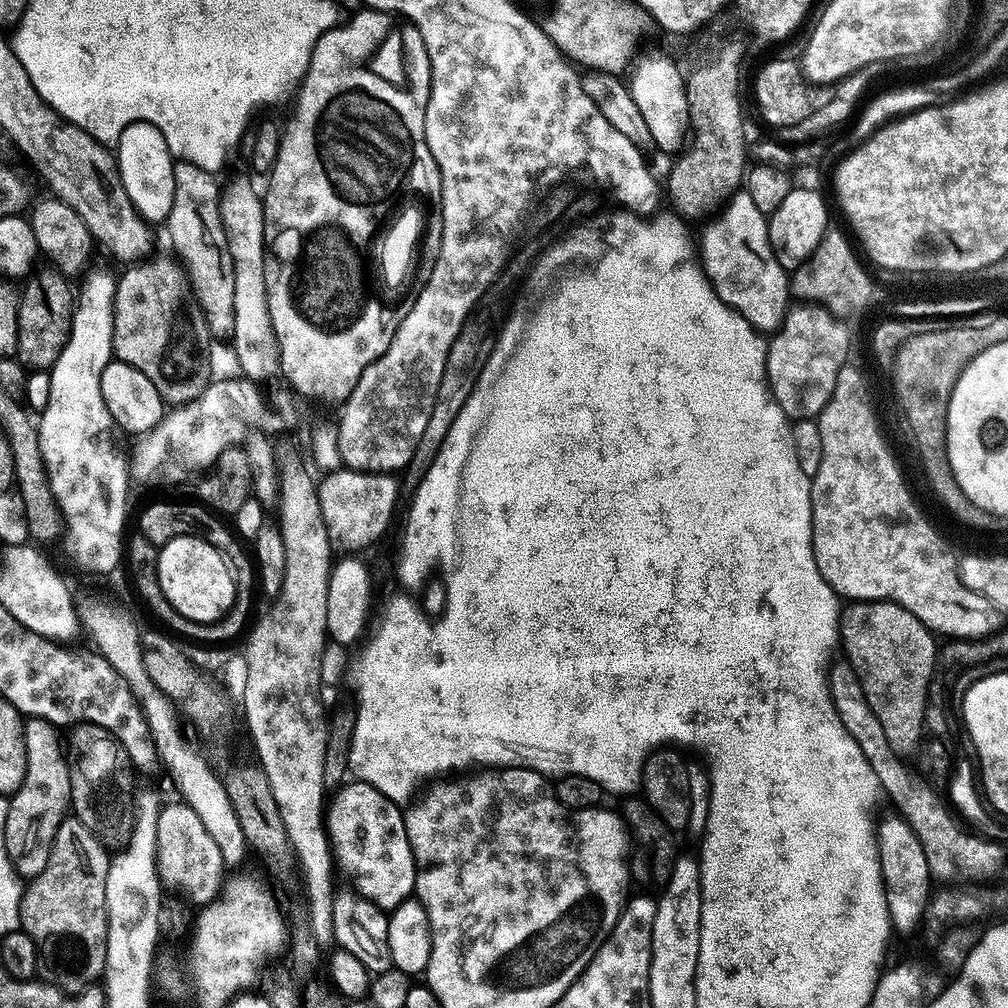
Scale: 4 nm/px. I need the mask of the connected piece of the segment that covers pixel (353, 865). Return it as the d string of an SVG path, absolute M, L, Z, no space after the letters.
M353 779L326 808L326 827L335 867L352 879L351 887L380 909L397 908L416 890L416 863L406 838L401 805L386 798L373 784Z

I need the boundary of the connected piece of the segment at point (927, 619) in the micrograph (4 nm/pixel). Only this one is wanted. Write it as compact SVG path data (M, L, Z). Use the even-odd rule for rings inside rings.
M846 367L838 370L838 376L834 382L834 390L826 402L826 406L821 410L818 417L818 423L821 434L821 462L818 464L818 470L810 477L810 491L812 493L812 553L814 562L826 578L826 582L832 587L832 591L837 597L844 598L849 596L849 601L857 600L888 600L892 604L902 606L914 614L927 627L932 629L933 633L939 634L944 638L955 638L957 640L978 640L985 636L990 636L994 632L1000 631L1002 627L1002 613L999 608L993 606L985 596L979 596L977 592L971 592L962 582L960 570L958 567L958 556L955 556L950 549L944 545L942 537L936 533L936 528L920 513L917 499L914 496L906 496L904 488L900 485L900 477L896 475L896 468L892 467L888 454L881 444L879 436L876 434L876 428L873 427L872 418L868 415L867 404L864 400L864 388L861 388L860 377L856 372L849 371Z

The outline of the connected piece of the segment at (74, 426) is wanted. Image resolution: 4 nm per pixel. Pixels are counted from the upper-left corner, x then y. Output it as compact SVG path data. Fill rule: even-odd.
M94 272L84 282L81 288L78 288L79 299L75 301L74 311L72 314L72 332L68 336L66 346L62 350L62 354L58 354L58 358L50 369L52 377L48 380L48 409L41 414L40 420L38 416L38 431L40 434L40 449L42 450L42 462L44 469L48 471L48 485L57 504L60 508L60 515L63 517L63 527L68 532L68 552L76 559L76 564L80 568L85 568L88 572L112 572L116 568L116 563L122 560L122 541L124 536L124 515L128 512L128 484L130 485L130 464L120 453L120 448L116 445L117 429L112 422L110 410L106 410L106 398L102 398L102 382L100 375L102 370L110 361L112 361L112 299L116 296L117 277L111 276L108 272Z

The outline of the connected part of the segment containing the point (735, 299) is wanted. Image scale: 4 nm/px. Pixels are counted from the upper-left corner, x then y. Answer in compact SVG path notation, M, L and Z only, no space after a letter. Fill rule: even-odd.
M737 190L712 222L700 244L698 240L698 256L705 276L716 289L718 298L746 318L757 332L775 332L790 307L790 276L770 246L768 216L758 210L747 190Z

